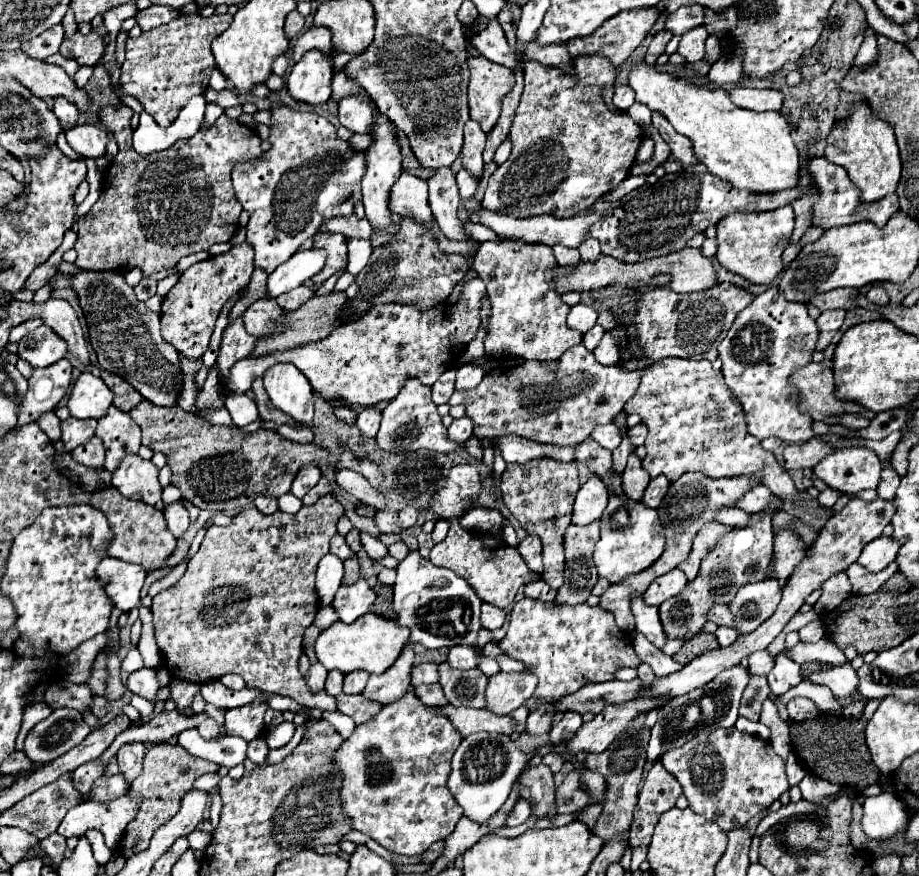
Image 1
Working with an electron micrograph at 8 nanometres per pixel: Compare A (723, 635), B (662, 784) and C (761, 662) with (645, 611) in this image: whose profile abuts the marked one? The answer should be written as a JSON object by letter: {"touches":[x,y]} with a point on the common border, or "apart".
{"A":"apart","B":"apart","C":"apart"}

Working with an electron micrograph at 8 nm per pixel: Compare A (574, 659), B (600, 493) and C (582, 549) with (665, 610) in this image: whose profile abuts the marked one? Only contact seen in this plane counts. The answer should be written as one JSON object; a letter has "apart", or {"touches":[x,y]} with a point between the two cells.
{"A":"apart","B":"apart","C":"apart"}

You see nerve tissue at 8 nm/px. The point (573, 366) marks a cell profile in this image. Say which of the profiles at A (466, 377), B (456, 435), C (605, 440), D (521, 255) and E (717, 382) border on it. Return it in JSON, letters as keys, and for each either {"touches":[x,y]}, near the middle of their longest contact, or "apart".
{"A":{"touches":[473,387]},"B":{"touches":[472,423]},"C":{"touches":[598,424]},"D":{"touches":[569,349]},"E":{"touches":[636,389]}}

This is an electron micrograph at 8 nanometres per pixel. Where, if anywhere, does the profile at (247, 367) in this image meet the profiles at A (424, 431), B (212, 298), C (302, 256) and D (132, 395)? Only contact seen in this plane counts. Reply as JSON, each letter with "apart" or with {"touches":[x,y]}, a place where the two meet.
{"A":{"touches":[403,383]},"B":"apart","C":"apart","D":"apart"}

